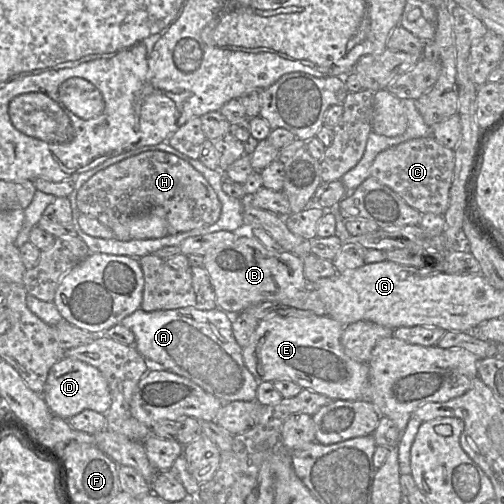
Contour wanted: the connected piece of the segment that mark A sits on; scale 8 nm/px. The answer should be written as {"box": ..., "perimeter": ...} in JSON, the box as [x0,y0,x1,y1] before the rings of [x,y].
{"box":[121,307,259,402],"perimeter":[[[192,307],[146,312],[139,308],[121,321],[135,335],[135,349],[148,363],[149,370],[166,370],[191,380],[221,402],[255,401],[259,381],[244,364],[242,350],[232,332],[233,317],[219,308],[204,311]]]}

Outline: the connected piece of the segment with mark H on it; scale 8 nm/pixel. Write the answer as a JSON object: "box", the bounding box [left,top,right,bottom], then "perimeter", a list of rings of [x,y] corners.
{"box":[76,150,221,240],"perimeter":[[[152,150],[94,174],[78,190],[76,203],[82,214],[96,218],[111,229],[118,240],[130,240],[129,219],[152,209],[165,211],[168,235],[209,226],[217,222],[221,214],[221,202],[200,172],[174,154]]]}

